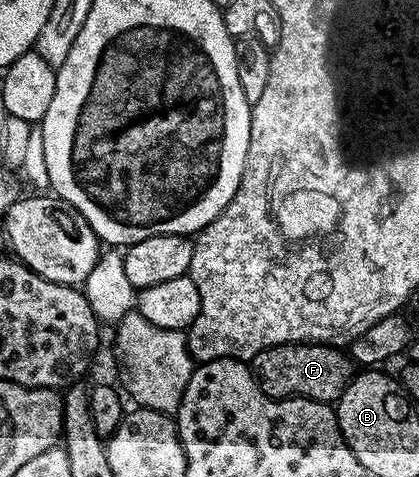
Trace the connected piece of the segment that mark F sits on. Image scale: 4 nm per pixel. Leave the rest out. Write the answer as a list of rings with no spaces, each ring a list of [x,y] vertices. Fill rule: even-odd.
[[[288,342],[284,346],[271,346],[269,350],[257,354],[254,373],[260,391],[271,398],[309,398],[312,402],[332,404],[347,388],[354,374],[354,366],[349,355],[335,345]]]

